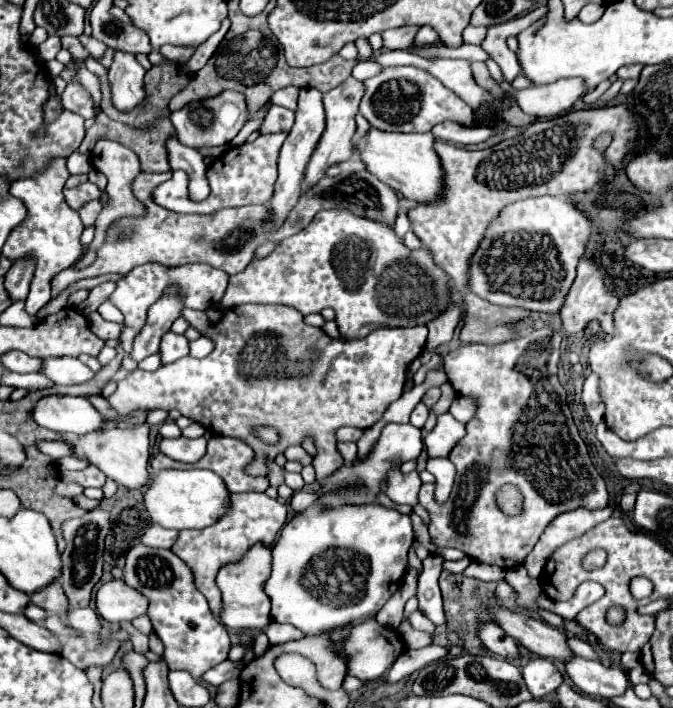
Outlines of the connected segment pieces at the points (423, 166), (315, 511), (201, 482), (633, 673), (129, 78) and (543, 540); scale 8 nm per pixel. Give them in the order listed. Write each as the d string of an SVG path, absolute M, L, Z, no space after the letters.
M372 128L364 138L356 140L356 152L360 154L366 170L378 176L378 180L386 182L392 190L402 194L404 198L416 204L428 204L442 198L444 192L444 172L440 164L440 156L434 150L434 134L398 134L398 132L382 132Z
M360 504L344 508L320 508L310 506L298 512L280 532L272 548L272 574L264 586L272 602L272 618L276 622L288 622L300 628L306 636L318 636L332 632L338 626L376 618L378 610L398 590L404 572L408 568L408 548L414 542L412 520L394 508L382 504Z
M162 470L158 472L152 482L144 490L144 504L148 508L150 518L174 530L184 528L206 528L216 524L224 512L228 512L230 492L212 470Z
M642 665L631 669L627 672L629 682L634 686L640 683L648 683L651 679L650 675L645 671Z
M120 50L116 52L114 64L108 72L114 108L128 112L146 98L144 74L146 74L146 70L140 64L136 64L132 54L120 52Z
M602 508L602 510L572 510L572 512L564 512L560 514L540 536L540 540L536 542L534 550L526 556L526 570L530 576L538 576L540 568L544 566L546 558L560 548L562 544L566 544L568 540L574 540L578 536L582 536L584 532L592 530L596 524L608 520L612 516L612 508Z

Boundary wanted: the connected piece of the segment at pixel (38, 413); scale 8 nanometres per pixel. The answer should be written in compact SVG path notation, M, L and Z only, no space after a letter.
M46 396L34 406L32 416L42 428L78 436L106 426L104 416L88 398L74 396Z

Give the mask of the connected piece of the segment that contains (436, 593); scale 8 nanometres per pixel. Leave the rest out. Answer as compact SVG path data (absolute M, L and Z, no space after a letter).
M438 554L428 556L426 560L422 560L422 574L418 580L418 610L424 612L436 626L446 624L444 618L444 610L442 610L442 596L440 596L440 588L438 588L438 576L442 572L442 562L444 558L440 558Z

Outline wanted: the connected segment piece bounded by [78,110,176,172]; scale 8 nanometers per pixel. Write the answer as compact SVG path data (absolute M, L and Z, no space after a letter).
M102 110L96 114L96 120L94 120L94 126L90 130L86 130L86 138L84 142L80 144L80 152L82 154L88 154L96 140L100 138L112 138L112 140L118 140L120 144L132 148L138 156L140 156L140 162L142 162L142 172L170 172L170 164L168 164L168 152L164 148L164 140L168 140L168 136L174 136L174 128L172 128L172 122L168 118L160 118L154 124L145 126L144 130L136 130L136 128L130 128L122 122L116 122L112 120L110 116L106 116Z

